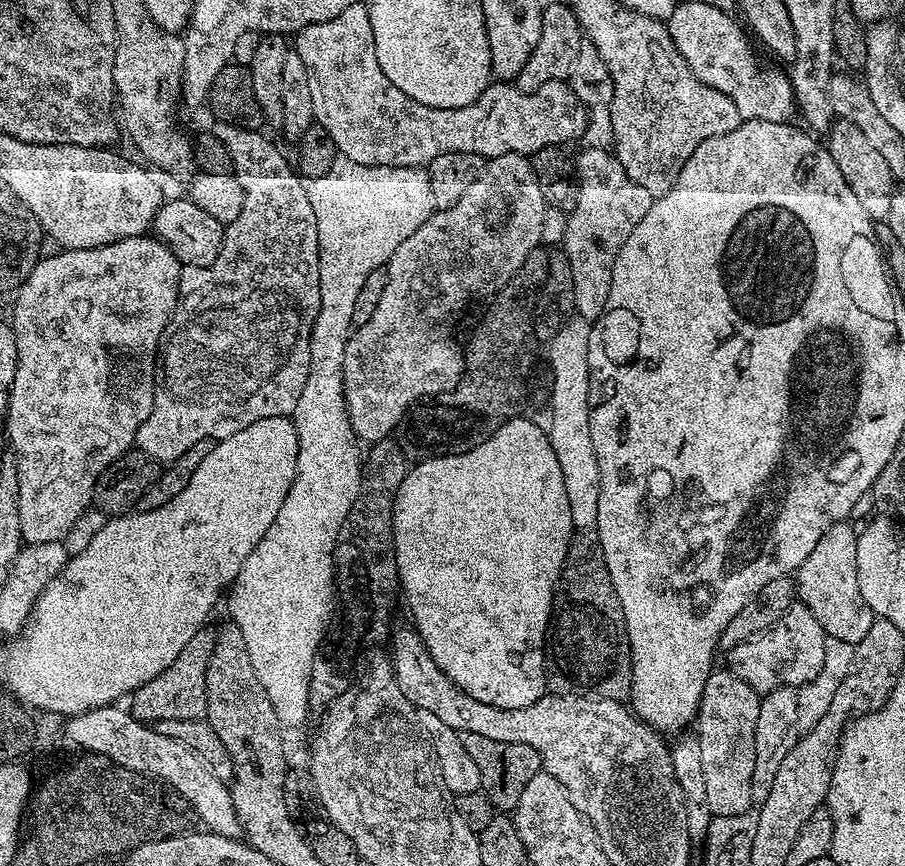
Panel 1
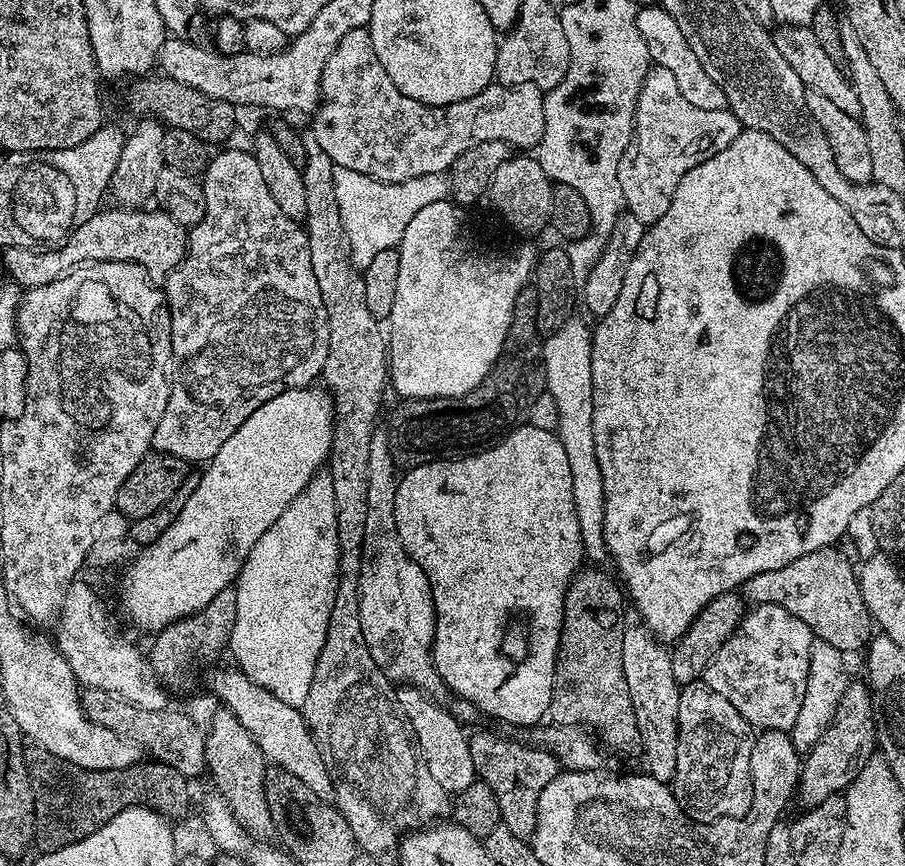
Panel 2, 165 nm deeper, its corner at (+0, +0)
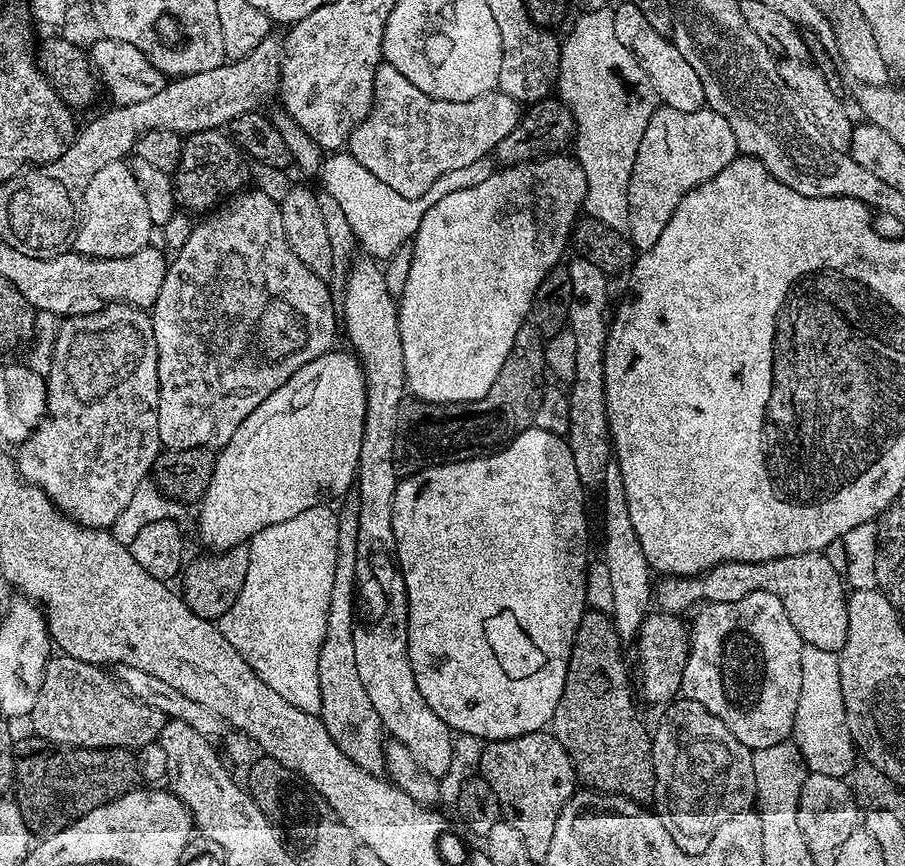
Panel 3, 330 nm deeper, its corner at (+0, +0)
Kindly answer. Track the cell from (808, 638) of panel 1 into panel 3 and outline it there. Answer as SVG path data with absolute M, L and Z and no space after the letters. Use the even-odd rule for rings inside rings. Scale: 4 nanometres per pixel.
M751 592L738 602L705 603L696 614L696 621L690 624L688 657L680 683L683 699L698 702L714 718L722 718L726 730L742 746L755 750L785 743L793 735L798 694L802 694L801 653L805 642L786 618L782 602L769 592Z

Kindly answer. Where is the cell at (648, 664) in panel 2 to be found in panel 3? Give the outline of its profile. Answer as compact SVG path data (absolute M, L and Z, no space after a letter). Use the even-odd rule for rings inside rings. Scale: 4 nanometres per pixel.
M609 462L602 477L604 484L604 553L602 559L610 574L610 587L613 592L613 611L610 619L621 641L632 641L639 635L641 622L649 615L654 600L654 573L638 546L638 536L630 526L630 508L624 501L622 472L614 462Z

